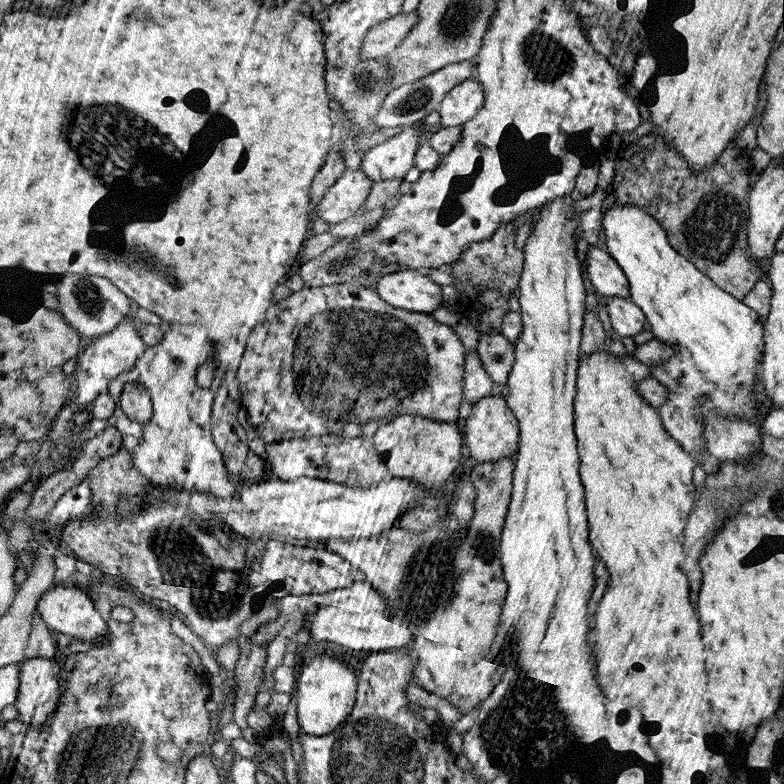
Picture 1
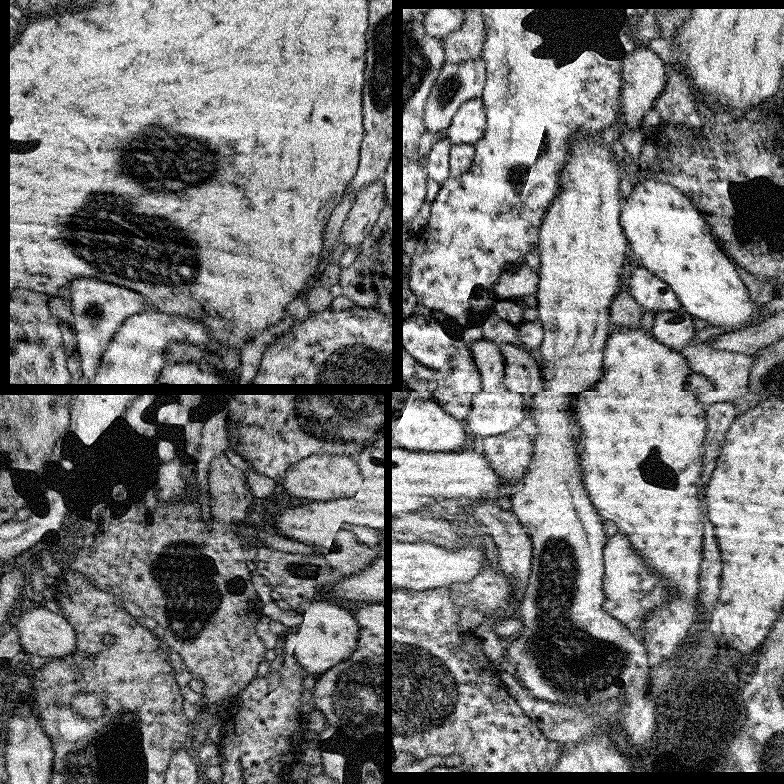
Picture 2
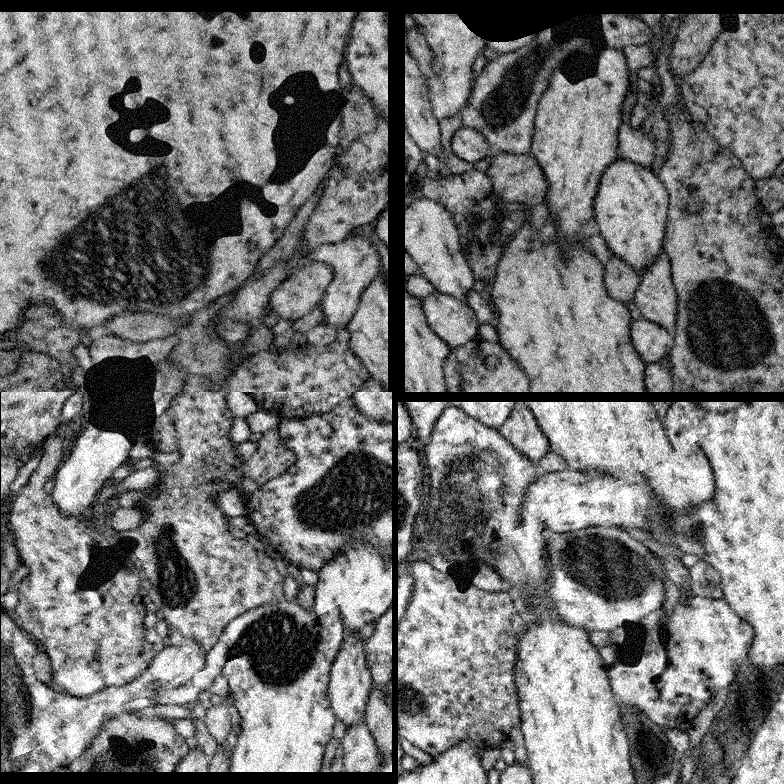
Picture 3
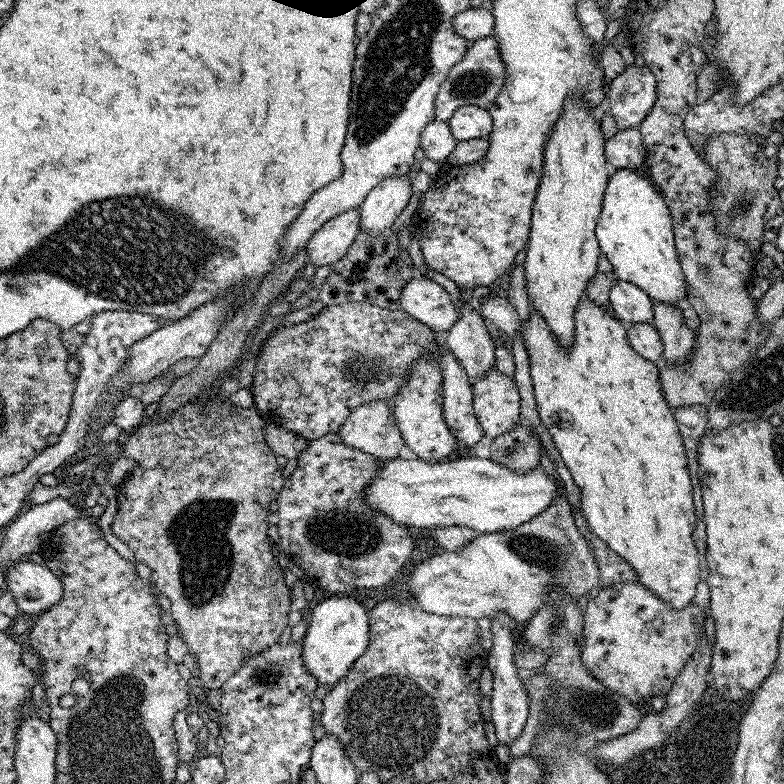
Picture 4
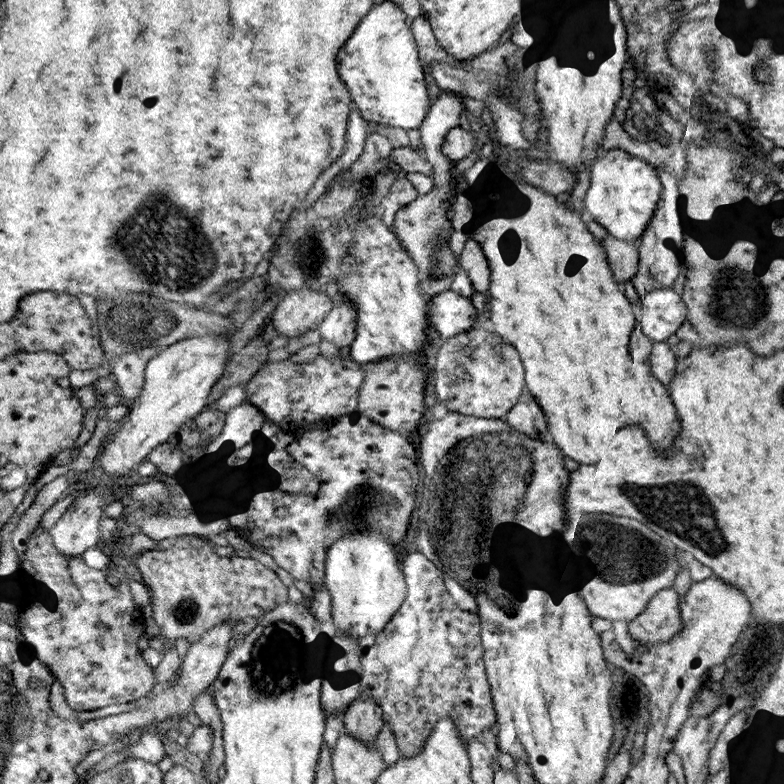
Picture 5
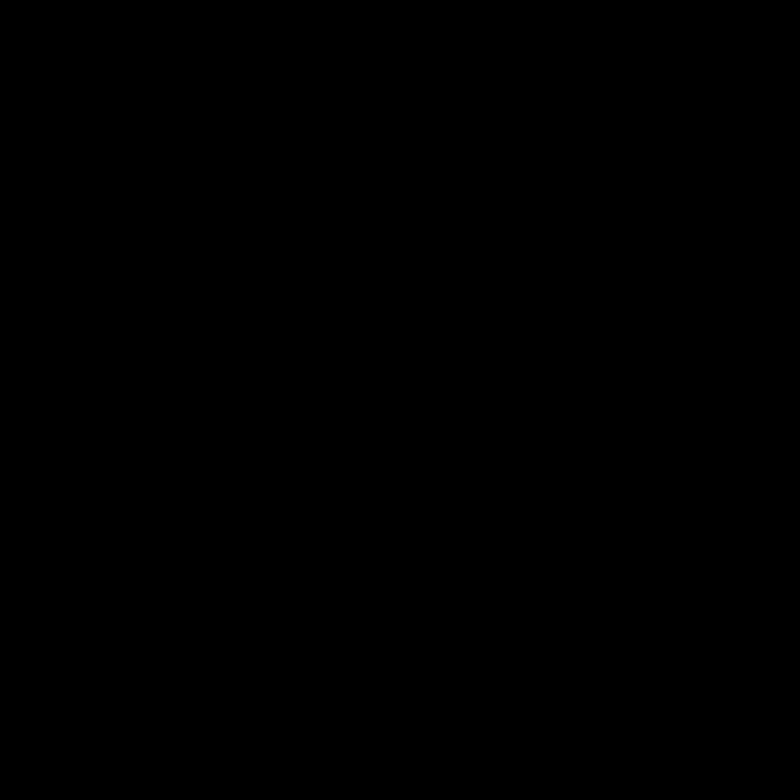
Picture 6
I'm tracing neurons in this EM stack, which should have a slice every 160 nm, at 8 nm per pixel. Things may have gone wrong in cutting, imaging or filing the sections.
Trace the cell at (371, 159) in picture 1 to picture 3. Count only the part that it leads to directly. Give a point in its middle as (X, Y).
(356, 264)

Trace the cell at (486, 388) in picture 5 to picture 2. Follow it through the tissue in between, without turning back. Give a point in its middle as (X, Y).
(498, 412)

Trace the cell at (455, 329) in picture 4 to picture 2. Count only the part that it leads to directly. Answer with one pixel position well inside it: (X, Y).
(490, 361)

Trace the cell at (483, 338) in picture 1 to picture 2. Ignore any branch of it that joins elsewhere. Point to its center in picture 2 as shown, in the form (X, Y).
(523, 377)

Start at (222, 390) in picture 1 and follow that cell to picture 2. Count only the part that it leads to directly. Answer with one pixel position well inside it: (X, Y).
(194, 581)

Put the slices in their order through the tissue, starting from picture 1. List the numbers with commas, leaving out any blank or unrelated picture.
1, 2, 4, 3, 5

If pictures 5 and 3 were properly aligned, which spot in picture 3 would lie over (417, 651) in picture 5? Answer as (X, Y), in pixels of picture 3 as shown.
(438, 640)

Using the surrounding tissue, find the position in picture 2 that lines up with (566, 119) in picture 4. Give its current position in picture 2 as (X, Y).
(572, 90)

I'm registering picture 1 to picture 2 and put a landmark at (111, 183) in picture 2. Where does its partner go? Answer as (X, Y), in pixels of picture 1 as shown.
(98, 178)

